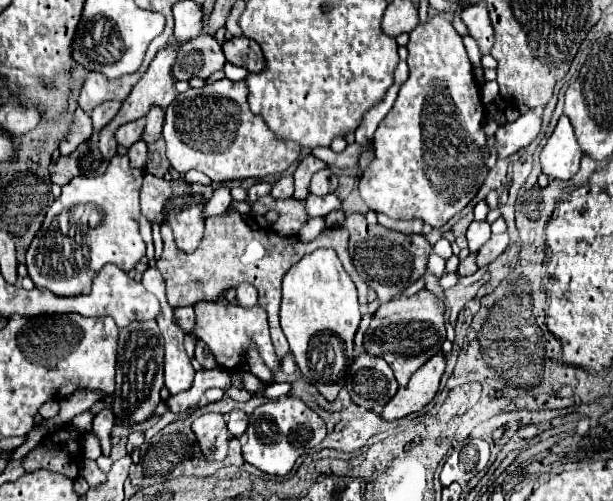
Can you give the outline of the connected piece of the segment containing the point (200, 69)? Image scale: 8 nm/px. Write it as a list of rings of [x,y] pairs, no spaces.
[[[198,35],[184,43],[178,51],[178,59],[174,63],[174,77],[178,81],[188,81],[190,77],[208,79],[212,73],[224,69],[224,53],[218,41],[210,35]]]

